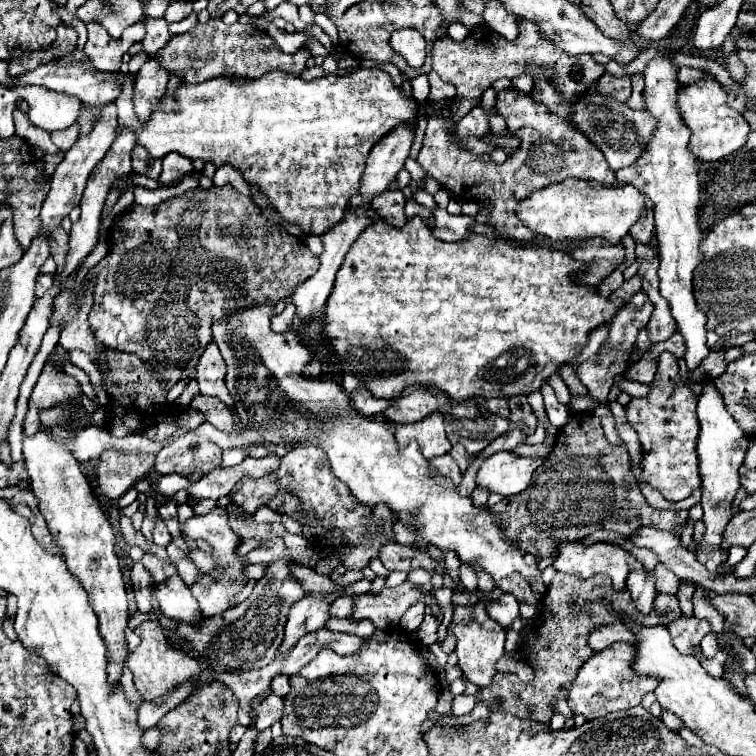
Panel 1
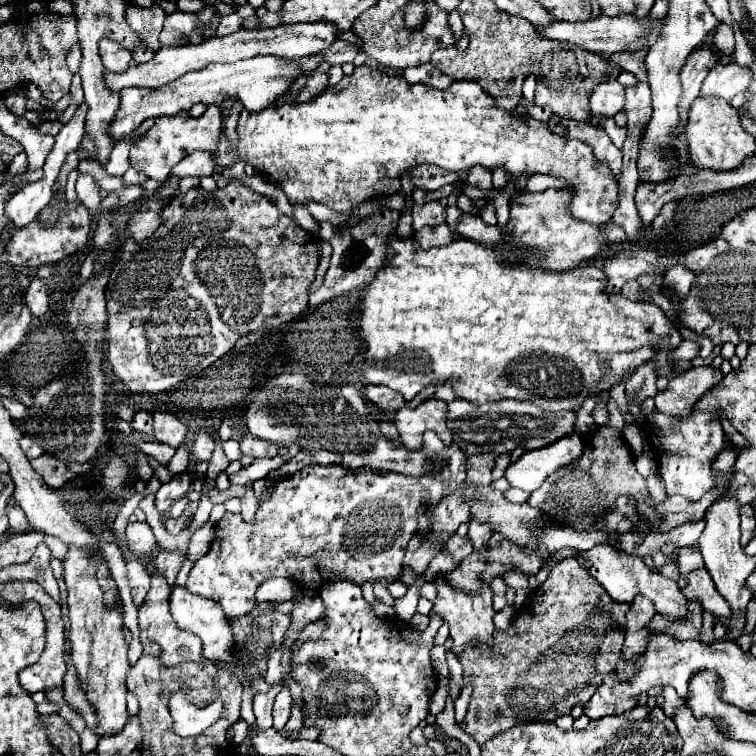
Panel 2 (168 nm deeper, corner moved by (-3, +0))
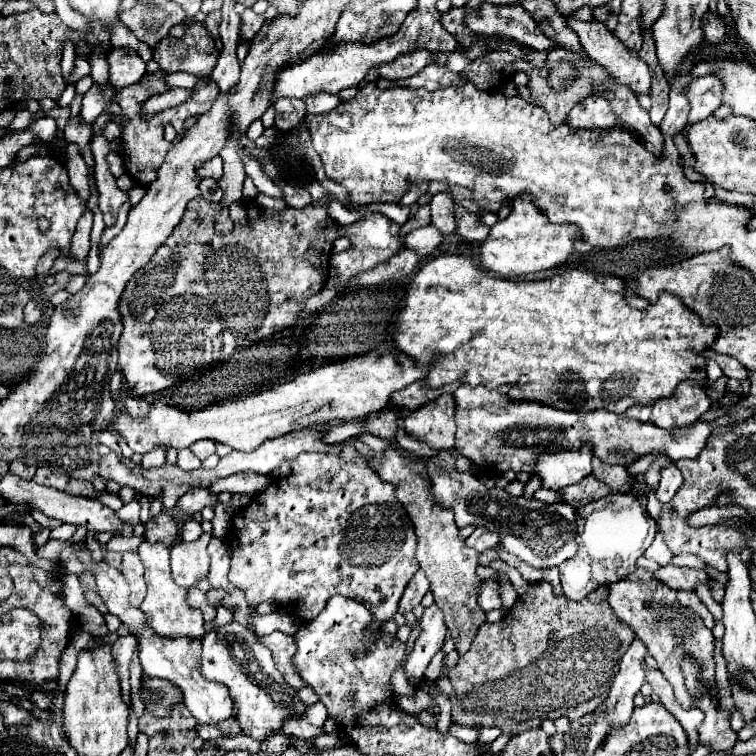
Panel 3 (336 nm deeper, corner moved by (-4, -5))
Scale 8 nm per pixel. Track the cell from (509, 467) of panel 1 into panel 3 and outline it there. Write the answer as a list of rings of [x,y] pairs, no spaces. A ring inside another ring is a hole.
[[[588,445],[582,449],[570,449],[560,453],[542,453],[536,463],[532,475],[540,479],[546,489],[558,491],[566,485],[580,483],[584,477],[592,473],[592,451]]]

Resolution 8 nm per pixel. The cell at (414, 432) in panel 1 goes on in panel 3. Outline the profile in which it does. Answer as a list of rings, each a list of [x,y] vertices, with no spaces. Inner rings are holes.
[[[450,393],[422,405],[402,421],[406,435],[416,441],[424,441],[430,449],[452,449],[454,447],[454,397]]]

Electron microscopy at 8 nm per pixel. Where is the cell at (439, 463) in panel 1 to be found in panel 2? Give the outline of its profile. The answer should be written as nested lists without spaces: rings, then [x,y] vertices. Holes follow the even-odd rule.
[[[307,466],[293,476],[273,484],[269,500],[259,504],[259,510],[251,522],[245,522],[241,514],[231,512],[227,512],[219,520],[219,524],[215,526],[215,540],[211,544],[211,550],[195,562],[189,574],[187,590],[191,594],[217,602],[233,620],[249,614],[257,606],[257,588],[269,578],[277,576],[289,578],[309,590],[319,590],[323,584],[335,582],[337,578],[349,580],[359,586],[363,582],[381,582],[383,586],[389,586],[401,576],[407,542],[417,532],[417,510],[423,492],[431,496],[431,504],[435,506],[439,498],[447,494],[447,490],[447,484],[433,474],[413,478],[363,467],[361,470],[345,470],[341,466]]]

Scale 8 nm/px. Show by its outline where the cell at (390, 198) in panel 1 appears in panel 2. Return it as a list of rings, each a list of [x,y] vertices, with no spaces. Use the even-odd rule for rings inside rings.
[[[403,212],[401,214],[401,220],[399,220],[399,226],[397,226],[397,236],[413,236],[413,228],[411,228],[411,214],[409,212]]]

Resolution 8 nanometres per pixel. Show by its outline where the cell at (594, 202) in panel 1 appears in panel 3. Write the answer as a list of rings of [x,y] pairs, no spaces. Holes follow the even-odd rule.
[[[518,197],[512,203],[510,215],[504,221],[498,221],[484,239],[480,247],[480,261],[488,271],[502,277],[530,275],[562,265],[576,251],[576,241],[582,241],[576,225],[550,223],[548,217],[528,201],[528,197]]]

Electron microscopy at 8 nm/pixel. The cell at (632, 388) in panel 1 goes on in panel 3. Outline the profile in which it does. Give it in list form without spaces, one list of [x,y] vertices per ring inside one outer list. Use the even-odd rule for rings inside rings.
[[[707,349],[703,352],[703,355],[705,357],[714,357],[718,361],[718,365],[722,367],[722,371],[724,371],[726,377],[732,377],[732,379],[738,379],[738,381],[742,381],[742,379],[748,377],[746,369],[736,359],[728,357],[728,355],[718,354],[712,349]]]

